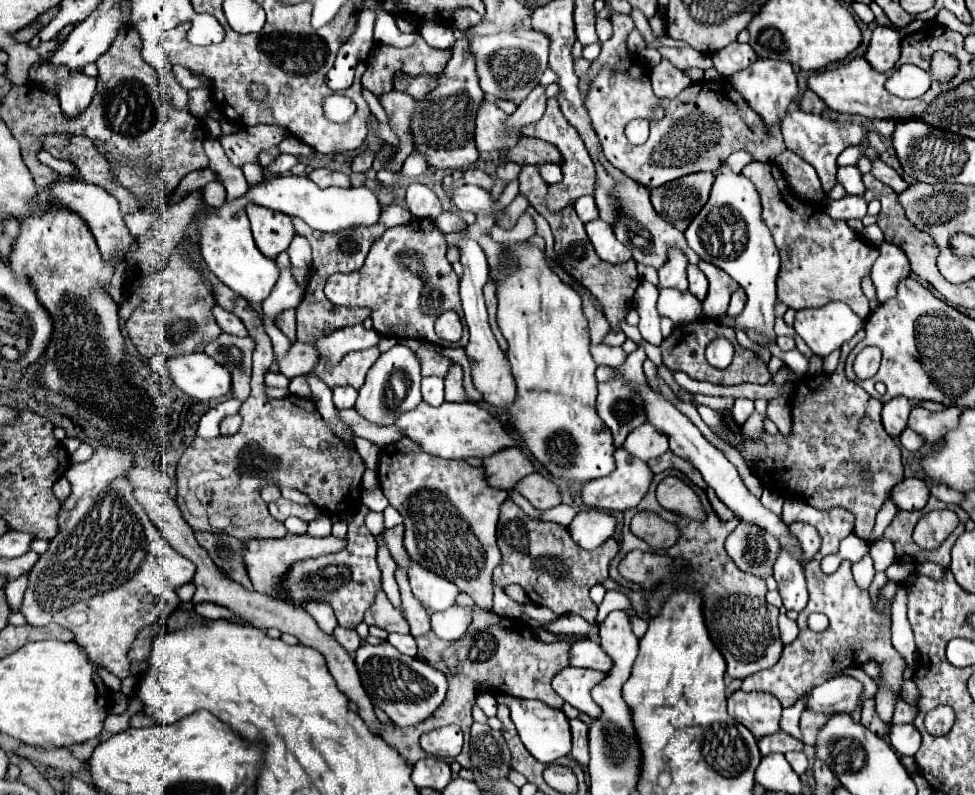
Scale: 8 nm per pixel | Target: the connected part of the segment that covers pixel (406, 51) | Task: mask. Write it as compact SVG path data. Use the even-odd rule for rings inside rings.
M415 38L415 42L407 48L393 48L393 46L387 46L387 44L377 44L373 48L373 54L371 54L371 62L367 66L367 72L363 74L361 82L367 90L371 90L375 96L381 96L385 92L391 90L391 78L393 78L393 72L399 68L403 70L407 76L415 78L415 76L437 76L441 74L441 70L447 66L451 54L447 50L437 50L437 48L431 48L429 44L425 44L423 38Z

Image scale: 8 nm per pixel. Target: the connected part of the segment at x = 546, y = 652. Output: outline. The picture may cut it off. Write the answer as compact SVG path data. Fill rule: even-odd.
M459 594L457 604L469 604L469 610L473 614L473 624L465 638L449 642L447 646L441 648L439 668L443 670L443 664L447 666L447 670L443 672L449 682L449 690L443 706L439 706L439 710L435 710L435 714L427 718L423 724L411 726L407 730L399 730L399 728L387 730L385 726L381 726L381 738L391 748L395 748L409 764L415 764L417 760L427 757L419 744L419 738L423 734L447 724L459 724L464 733L464 744L461 754L454 761L461 764L463 768L469 768L470 728L473 724L471 708L475 704L477 688L481 684L490 684L496 694L509 694L517 698L537 698L553 708L561 708L563 704L563 698L559 698L551 688L551 678L561 668L567 666L567 650L569 650L567 644L545 644L535 636L531 626L525 624L523 620L501 618L489 610L483 610L475 606L475 602L467 598L467 594Z

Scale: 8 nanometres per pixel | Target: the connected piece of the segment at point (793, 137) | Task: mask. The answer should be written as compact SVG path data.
M791 106L787 116L783 118L781 130L783 130L787 148L817 170L817 176L825 192L829 192L837 184L837 168L839 168L837 156L849 146L861 146L867 136L867 130L859 122L851 122L851 120L839 122L839 120L825 118L821 114L807 114L807 112L801 112L797 106Z

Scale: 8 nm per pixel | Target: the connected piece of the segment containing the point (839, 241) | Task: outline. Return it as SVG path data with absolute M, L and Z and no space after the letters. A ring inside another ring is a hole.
M751 162L743 166L741 174L749 178L759 192L763 222L771 230L781 256L777 300L793 310L817 308L831 300L840 300L865 320L871 308L861 290L861 278L871 272L871 266L879 256L877 248L869 246L857 232L847 226L845 220L835 220L829 218L825 210L821 212L821 204L799 200L789 190L785 176L775 162Z

